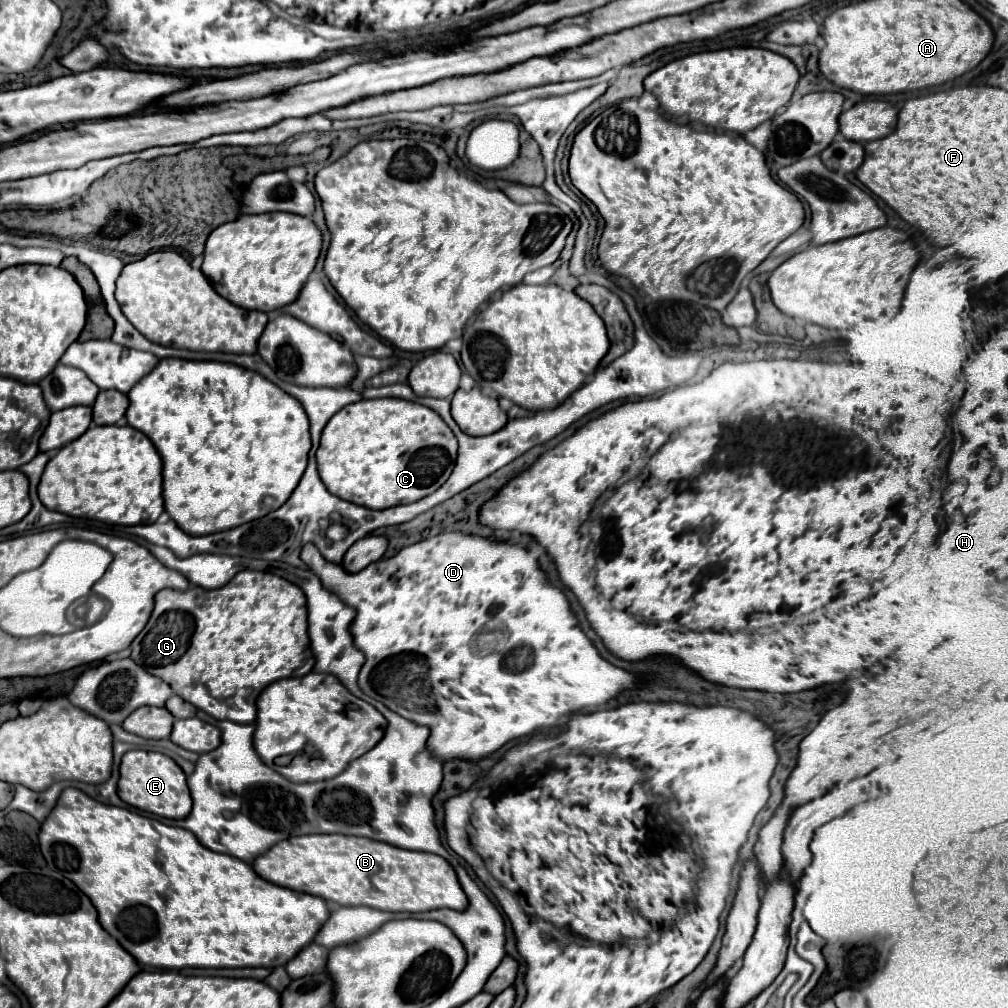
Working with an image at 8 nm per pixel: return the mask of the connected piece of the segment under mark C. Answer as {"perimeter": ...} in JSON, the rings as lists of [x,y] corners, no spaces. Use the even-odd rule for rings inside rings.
{"perimeter":[[[373,398],[345,406],[327,422],[317,448],[319,478],[327,490],[371,510],[429,496],[447,482],[455,458],[457,438],[441,416],[403,398]]]}

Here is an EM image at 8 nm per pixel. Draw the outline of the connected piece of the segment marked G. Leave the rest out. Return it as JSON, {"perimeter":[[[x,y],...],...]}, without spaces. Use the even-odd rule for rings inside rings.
{"perimeter":[[[241,570],[231,582],[217,590],[189,588],[185,592],[165,588],[155,596],[155,610],[145,630],[133,640],[131,658],[149,674],[165,680],[175,694],[217,720],[253,724],[257,718],[257,696],[273,682],[305,676],[315,658],[307,636],[307,600],[299,586],[269,572]]]}

